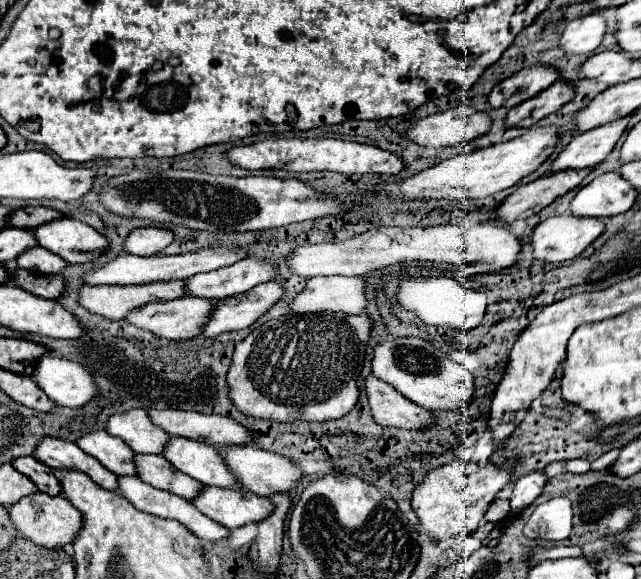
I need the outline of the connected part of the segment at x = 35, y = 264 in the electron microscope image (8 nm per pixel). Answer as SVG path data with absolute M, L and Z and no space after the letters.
M34 246L26 252L22 252L22 256L16 258L16 264L18 264L18 268L30 270L30 272L58 274L66 266L66 260L62 260L60 256L52 254L50 250L42 248L42 246Z

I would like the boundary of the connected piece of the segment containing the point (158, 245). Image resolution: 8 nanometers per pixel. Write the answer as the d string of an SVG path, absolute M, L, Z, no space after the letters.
M138 228L124 240L124 252L136 256L154 256L172 242L172 232L166 228Z

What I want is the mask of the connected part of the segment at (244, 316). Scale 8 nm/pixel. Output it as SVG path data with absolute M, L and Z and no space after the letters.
M270 280L244 294L236 294L224 300L218 300L208 316L206 326L202 328L200 336L214 338L224 332L248 328L254 320L258 320L274 302L280 300L284 294L280 282Z

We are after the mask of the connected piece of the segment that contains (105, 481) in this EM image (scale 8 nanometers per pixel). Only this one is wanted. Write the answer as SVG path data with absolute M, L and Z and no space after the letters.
M44 436L40 444L36 446L34 458L50 468L68 468L68 470L80 470L88 474L96 484L100 484L106 490L118 490L116 474L108 472L98 460L84 454L74 442L64 442L60 438Z

